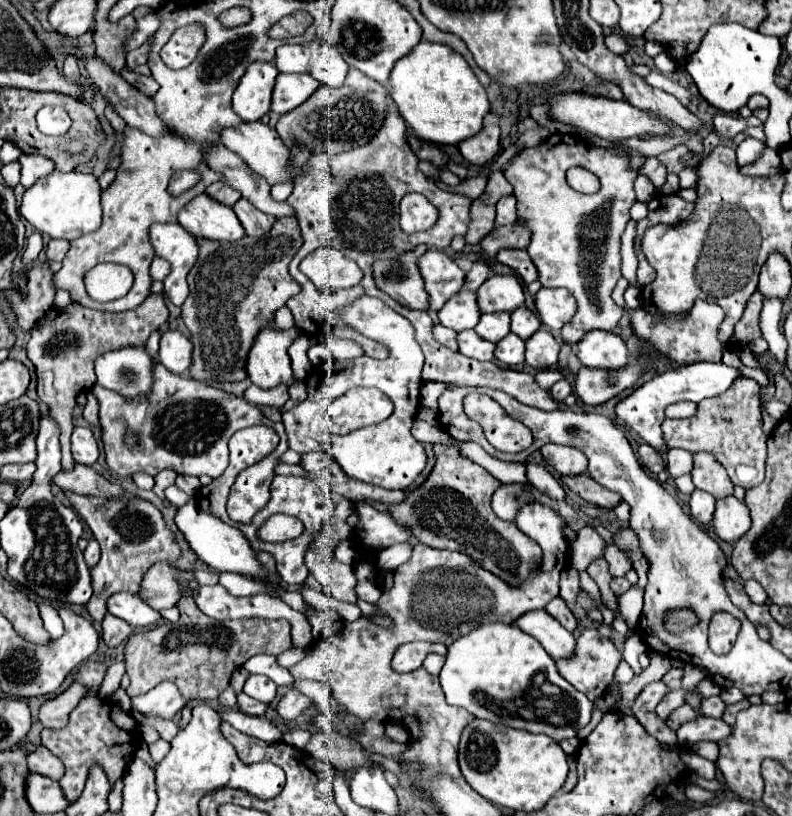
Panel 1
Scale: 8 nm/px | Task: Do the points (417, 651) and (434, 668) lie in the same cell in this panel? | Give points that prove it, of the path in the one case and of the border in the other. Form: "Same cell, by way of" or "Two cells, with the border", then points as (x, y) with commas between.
Two cells, with the border (422, 667), (425, 658), (429, 654), (437, 653), (440, 655), (446, 655)

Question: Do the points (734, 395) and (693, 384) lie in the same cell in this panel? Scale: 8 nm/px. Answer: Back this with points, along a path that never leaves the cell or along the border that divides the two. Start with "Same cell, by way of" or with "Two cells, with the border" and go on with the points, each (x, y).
Two cells, with the border (696, 405), (703, 400), (723, 394), (737, 378), (741, 377)

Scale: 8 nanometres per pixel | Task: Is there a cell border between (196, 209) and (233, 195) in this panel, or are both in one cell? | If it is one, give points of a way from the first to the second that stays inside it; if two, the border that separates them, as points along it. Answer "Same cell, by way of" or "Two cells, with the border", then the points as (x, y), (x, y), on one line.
Two cells, with the border (206, 193), (208, 194), (208, 197), (213, 198), (213, 200), (216, 200), (217, 202), (224, 204), (225, 206), (232, 207)

